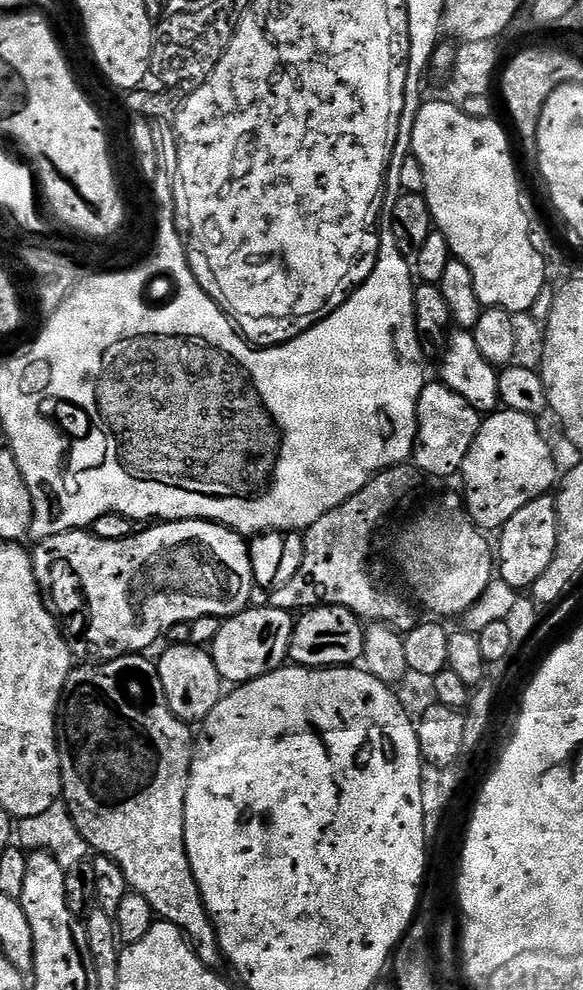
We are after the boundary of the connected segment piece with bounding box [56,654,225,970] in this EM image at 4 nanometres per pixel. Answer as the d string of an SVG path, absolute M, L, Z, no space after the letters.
M129 654L119 656L113 660L103 662L84 662L81 666L73 667L72 673L66 678L66 686L60 695L60 708L56 711L56 743L60 746L60 786L62 789L62 803L72 816L74 826L78 826L78 834L88 843L93 853L110 858L126 874L126 882L131 891L142 894L146 902L150 902L153 913L159 919L178 926L184 932L184 939L198 954L198 958L206 967L219 969L225 963L223 952L220 950L218 934L208 917L204 899L200 893L198 882L192 873L190 858L186 854L186 790L192 769L192 754L194 751L194 732L189 725L178 719L170 710L166 702L166 694L162 690L162 678L158 674L155 663L147 660L144 654Z

